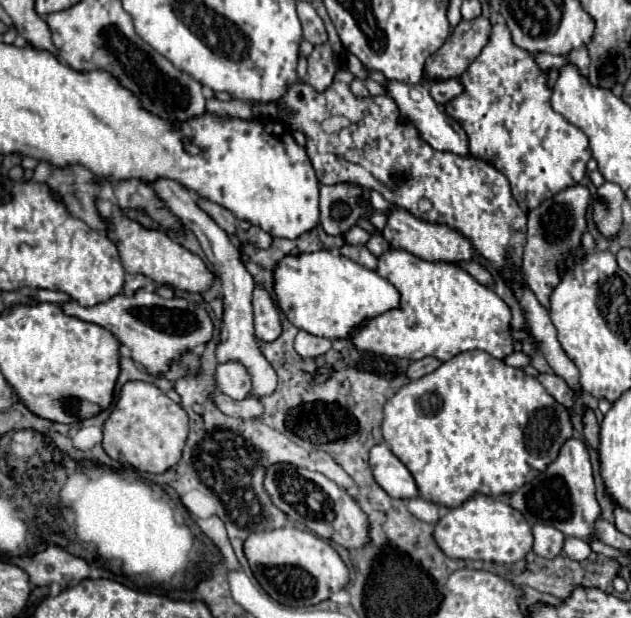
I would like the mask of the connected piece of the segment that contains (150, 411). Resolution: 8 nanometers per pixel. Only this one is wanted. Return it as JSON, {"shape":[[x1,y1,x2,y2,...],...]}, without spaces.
{"shape":[[127,382,119,394,115,410,103,426,103,448,105,452,121,462,129,464,139,472,163,474,181,460,181,452,189,434,189,418,185,410,167,398,165,392,157,390,151,382]]}

